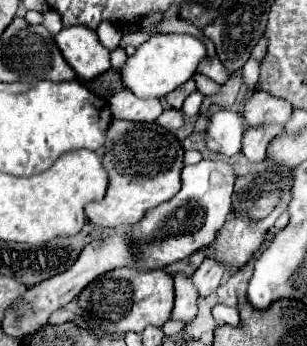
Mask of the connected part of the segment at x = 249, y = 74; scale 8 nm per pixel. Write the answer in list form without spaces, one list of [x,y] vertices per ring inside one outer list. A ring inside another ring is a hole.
[[[250,58],[245,63],[241,71],[244,84],[246,84],[249,87],[252,87],[257,83],[259,79],[260,62],[253,58]]]

